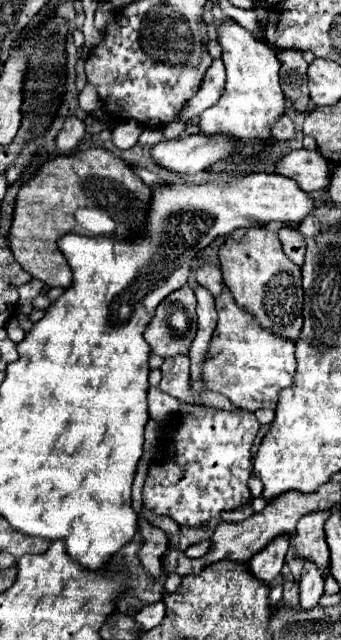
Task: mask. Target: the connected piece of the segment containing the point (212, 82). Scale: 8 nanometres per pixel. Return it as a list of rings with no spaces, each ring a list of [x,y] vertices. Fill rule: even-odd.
[[[212,60],[208,66],[204,80],[198,88],[198,92],[186,102],[184,108],[179,113],[179,118],[187,121],[196,116],[200,116],[206,108],[216,104],[216,100],[222,96],[224,90],[224,64],[220,60]]]

